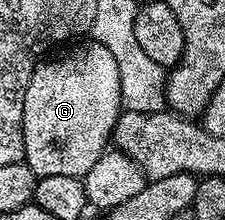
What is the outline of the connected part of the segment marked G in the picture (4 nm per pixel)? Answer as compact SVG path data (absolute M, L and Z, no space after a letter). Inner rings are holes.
M94 39L88 40L88 42L88 45L79 45L76 49L69 50L64 57L59 57L56 61L40 60L29 79L29 87L25 91L25 103L23 104L23 160L35 172L36 178L48 177L49 175L73 175L82 179L86 177L89 167L93 167L93 163L97 163L97 159L101 159L101 155L112 140L115 124L123 109L121 103L121 75L117 71L117 59L113 59L109 47L105 47L100 41Z

